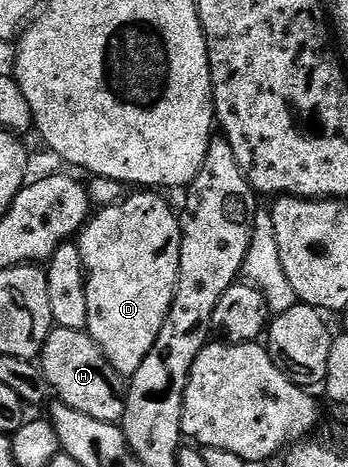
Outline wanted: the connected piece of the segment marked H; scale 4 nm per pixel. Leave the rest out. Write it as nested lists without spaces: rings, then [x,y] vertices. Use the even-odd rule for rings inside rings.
[[[64,327],[52,329],[43,346],[41,366],[58,402],[77,409],[77,413],[97,417],[97,421],[119,423],[122,420],[127,404],[124,376],[111,368],[105,353],[101,353],[86,331]]]

